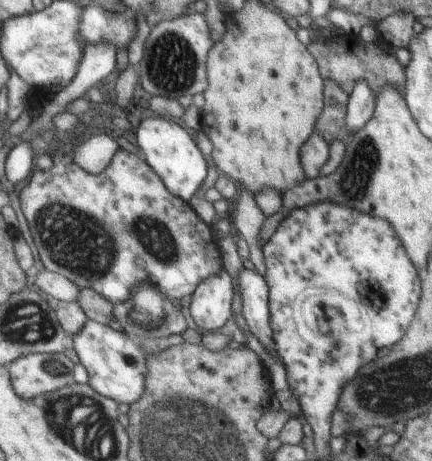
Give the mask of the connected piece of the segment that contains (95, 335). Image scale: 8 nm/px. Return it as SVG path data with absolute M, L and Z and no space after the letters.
M87 319L84 327L78 333L67 338L67 343L78 356L80 365L88 372L87 385L95 393L116 404L123 403L128 406L142 397L144 391L147 390L146 355L142 355L142 351L138 349L136 343L126 339L126 334L122 335L122 333L110 329L109 326Z

